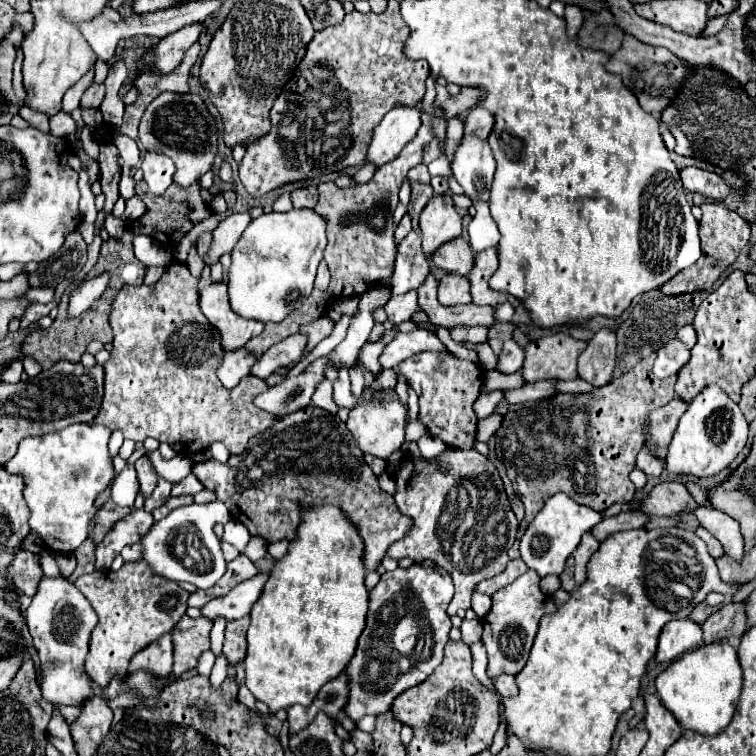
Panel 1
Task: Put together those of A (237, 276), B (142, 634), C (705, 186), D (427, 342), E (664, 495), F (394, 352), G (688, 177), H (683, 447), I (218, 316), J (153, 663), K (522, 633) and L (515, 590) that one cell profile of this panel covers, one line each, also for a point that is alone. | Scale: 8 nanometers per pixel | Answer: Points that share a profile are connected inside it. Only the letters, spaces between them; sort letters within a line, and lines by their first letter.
A
B
C G
D F
E
H
I
J
K L

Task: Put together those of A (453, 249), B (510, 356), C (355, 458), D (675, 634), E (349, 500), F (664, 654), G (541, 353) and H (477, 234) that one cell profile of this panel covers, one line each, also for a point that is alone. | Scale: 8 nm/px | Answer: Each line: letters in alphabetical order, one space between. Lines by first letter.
A
B
C E
D F
G
H

